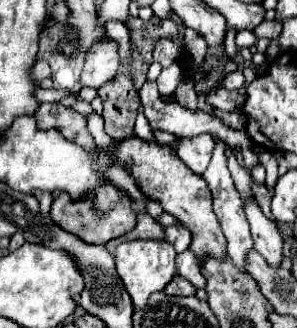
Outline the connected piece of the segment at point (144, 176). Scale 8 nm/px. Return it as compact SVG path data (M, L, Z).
M139 137L117 143L115 149L107 153L113 159L121 159L121 165L131 171L139 189L147 197L159 201L167 213L171 213L181 225L185 225L193 233L193 241L189 249L199 261L205 261L207 257L215 257L223 261L227 257L225 251L227 243L211 207L211 191L201 175L191 173L191 169L187 169L187 165L183 165L183 161L179 161L179 157L171 153L167 147L159 143L145 143Z

